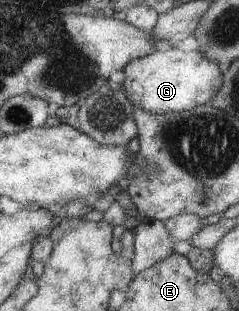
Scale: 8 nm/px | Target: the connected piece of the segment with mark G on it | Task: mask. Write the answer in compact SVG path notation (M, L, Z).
M177 46L161 47L154 53L132 60L123 71L125 78L120 89L125 90L135 107L156 115L190 111L196 106L205 105L223 82L221 68L215 61L199 50L183 51Z

